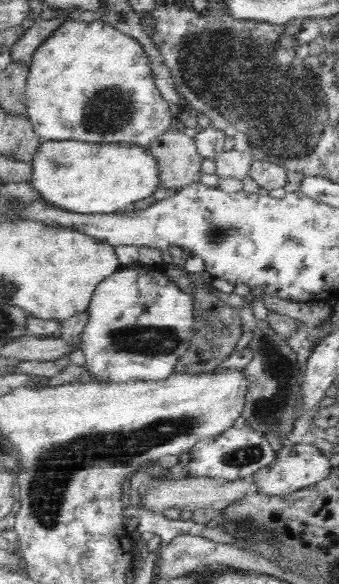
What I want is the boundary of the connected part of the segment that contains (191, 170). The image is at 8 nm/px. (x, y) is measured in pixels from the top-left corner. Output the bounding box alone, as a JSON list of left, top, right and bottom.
[147,130,205,190]

